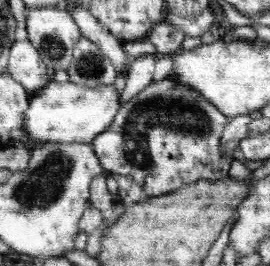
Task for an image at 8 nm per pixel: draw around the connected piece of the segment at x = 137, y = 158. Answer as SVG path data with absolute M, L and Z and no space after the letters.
M170 72L158 75L150 86L122 104L108 130L91 141L104 170L120 174L124 181L134 181L149 197L170 194L199 180L220 180L228 176L232 160L239 156L237 146L232 151L224 151L220 147L224 126L232 118L224 115L206 97L196 93L196 90L189 86L177 86L177 82L168 78L168 74Z

